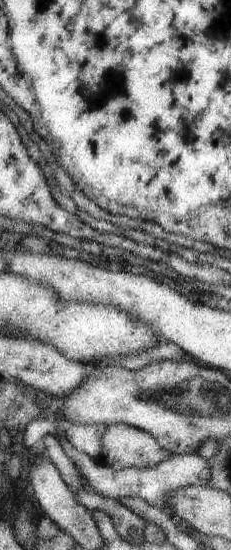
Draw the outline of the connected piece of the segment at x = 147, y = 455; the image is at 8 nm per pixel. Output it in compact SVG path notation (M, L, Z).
M110 424L100 431L103 447L97 460L113 470L129 467L152 467L160 460L167 458L170 453L162 449L158 442L145 431L124 424Z

